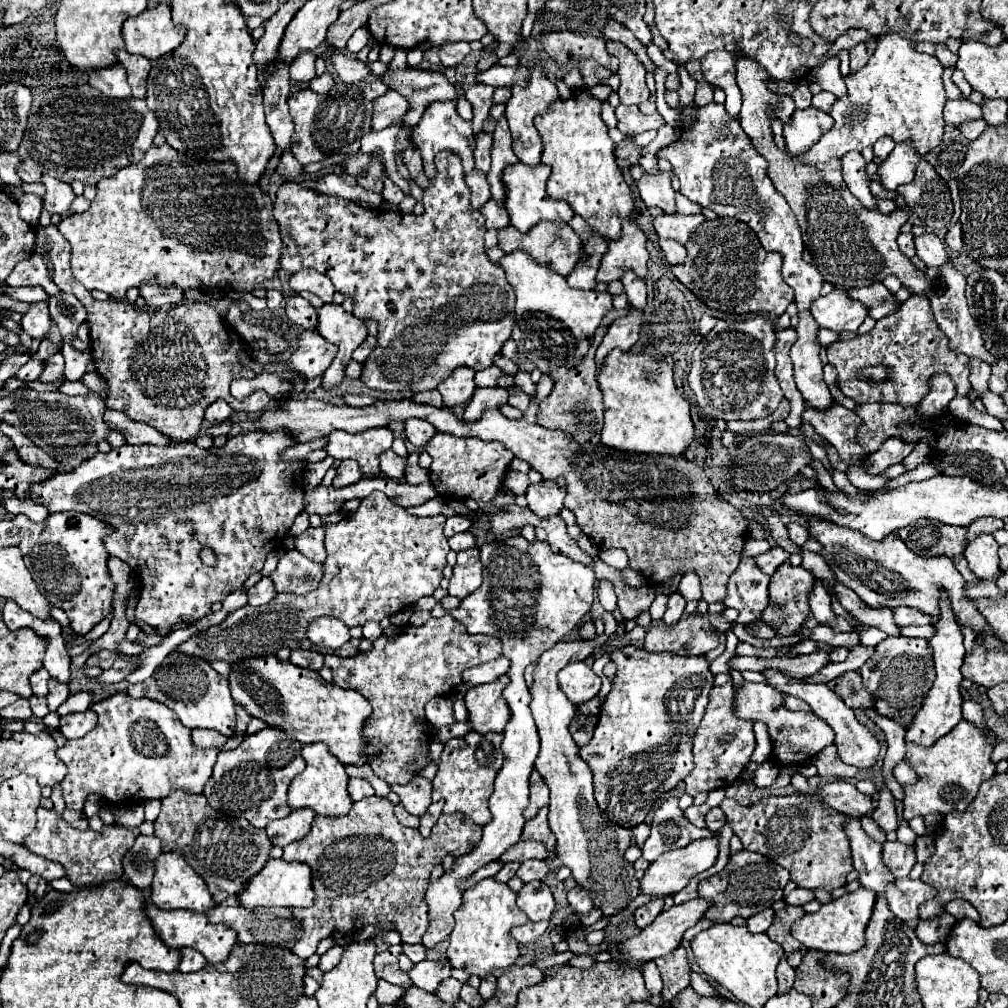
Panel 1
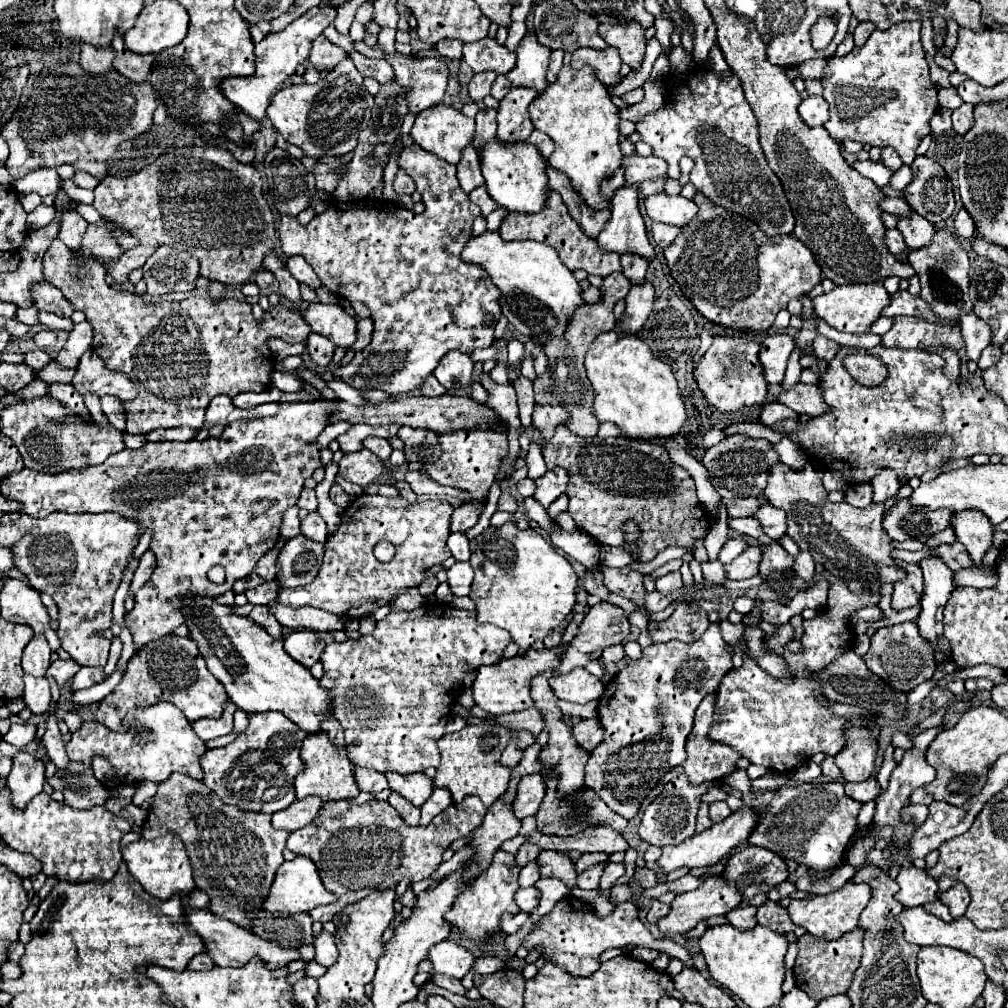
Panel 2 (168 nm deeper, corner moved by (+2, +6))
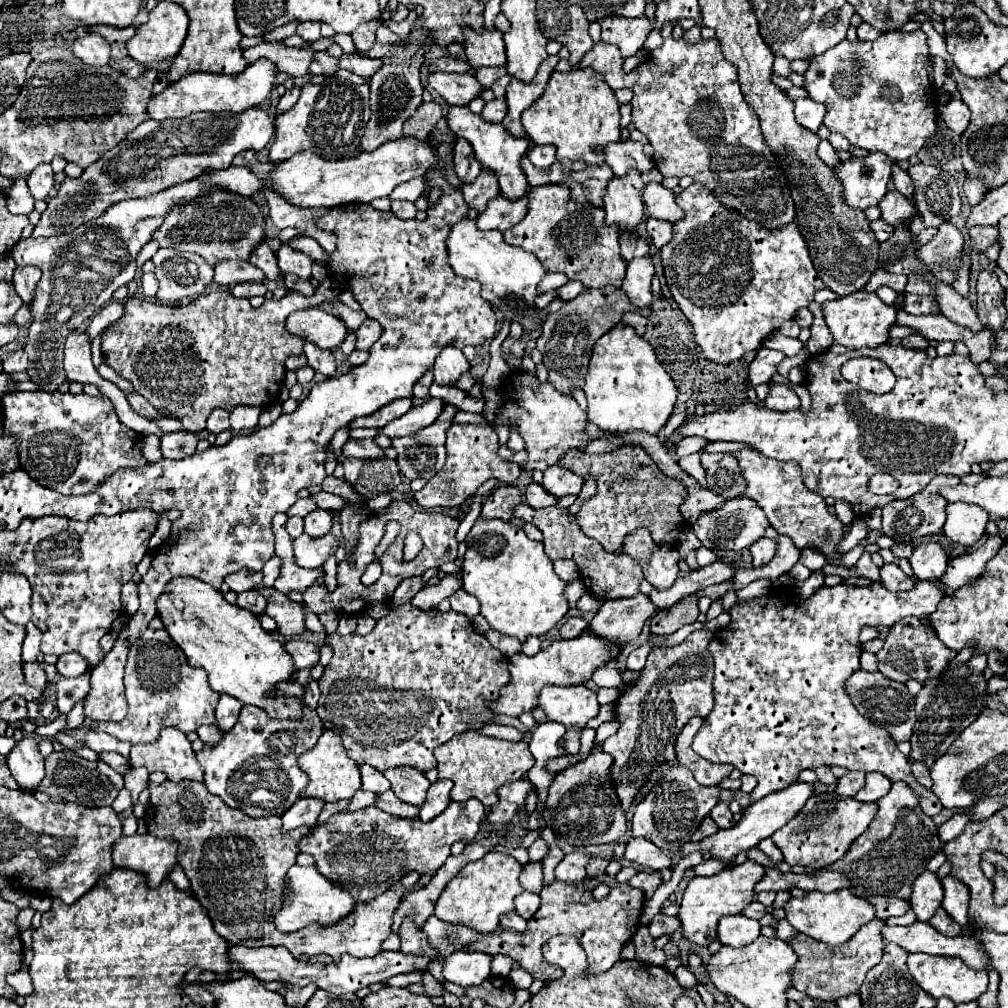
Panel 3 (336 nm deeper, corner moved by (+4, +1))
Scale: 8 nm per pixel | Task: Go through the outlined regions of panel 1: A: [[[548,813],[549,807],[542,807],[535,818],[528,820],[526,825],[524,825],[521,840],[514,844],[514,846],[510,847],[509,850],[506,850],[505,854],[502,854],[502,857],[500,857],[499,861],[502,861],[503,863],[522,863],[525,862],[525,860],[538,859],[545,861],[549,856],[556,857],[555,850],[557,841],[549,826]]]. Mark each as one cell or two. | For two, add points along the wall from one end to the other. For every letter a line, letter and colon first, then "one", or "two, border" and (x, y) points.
A: two, border (521, 840), (534, 839), (540, 841), (545, 846), (549, 855)

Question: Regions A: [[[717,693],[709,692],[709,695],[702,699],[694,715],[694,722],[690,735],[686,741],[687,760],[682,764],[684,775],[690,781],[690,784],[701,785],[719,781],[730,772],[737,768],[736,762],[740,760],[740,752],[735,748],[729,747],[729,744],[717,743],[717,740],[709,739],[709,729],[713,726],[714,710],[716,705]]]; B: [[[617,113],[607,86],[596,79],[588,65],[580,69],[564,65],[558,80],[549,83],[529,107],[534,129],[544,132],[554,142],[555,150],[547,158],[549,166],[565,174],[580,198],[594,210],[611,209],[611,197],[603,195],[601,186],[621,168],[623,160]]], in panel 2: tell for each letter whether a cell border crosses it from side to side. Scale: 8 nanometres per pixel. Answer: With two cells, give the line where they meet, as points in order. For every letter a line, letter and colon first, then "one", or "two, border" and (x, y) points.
A: one
B: one

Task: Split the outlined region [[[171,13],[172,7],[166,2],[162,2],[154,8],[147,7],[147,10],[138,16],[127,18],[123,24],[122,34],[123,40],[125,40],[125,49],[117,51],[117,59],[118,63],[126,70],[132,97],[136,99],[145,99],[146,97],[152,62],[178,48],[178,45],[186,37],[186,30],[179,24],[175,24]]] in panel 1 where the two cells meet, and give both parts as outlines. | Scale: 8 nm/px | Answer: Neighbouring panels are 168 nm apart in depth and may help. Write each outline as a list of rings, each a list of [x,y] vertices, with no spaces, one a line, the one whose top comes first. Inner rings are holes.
[[[162,2],[162,4],[154,6],[154,8],[147,7],[147,10],[138,16],[127,18],[122,29],[126,51],[130,54],[148,58],[148,60],[153,62],[164,56],[164,54],[169,54],[169,52],[178,48],[178,45],[186,37],[186,30],[179,24],[175,24],[171,13],[172,7],[166,2]]]
[[[126,49],[117,51],[117,59],[118,63],[126,70],[132,97],[145,99],[149,72],[152,69],[152,61],[137,54],[130,54]]]

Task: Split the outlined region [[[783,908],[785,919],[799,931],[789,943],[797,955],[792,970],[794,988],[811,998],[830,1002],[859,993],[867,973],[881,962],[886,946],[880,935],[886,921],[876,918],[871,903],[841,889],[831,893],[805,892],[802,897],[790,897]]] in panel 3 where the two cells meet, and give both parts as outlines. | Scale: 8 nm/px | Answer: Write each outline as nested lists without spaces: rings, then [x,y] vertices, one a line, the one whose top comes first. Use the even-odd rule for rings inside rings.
[[[845,889],[831,893],[805,892],[802,897],[790,897],[783,908],[785,919],[796,931],[832,946],[843,945],[856,931],[876,918],[876,910],[867,899],[856,897]]]
[[[874,918],[843,945],[835,946],[827,945],[800,932],[796,934],[789,943],[797,955],[792,970],[794,988],[811,998],[830,1002],[859,993],[867,973],[882,960],[886,943],[880,933],[885,923],[884,919]]]

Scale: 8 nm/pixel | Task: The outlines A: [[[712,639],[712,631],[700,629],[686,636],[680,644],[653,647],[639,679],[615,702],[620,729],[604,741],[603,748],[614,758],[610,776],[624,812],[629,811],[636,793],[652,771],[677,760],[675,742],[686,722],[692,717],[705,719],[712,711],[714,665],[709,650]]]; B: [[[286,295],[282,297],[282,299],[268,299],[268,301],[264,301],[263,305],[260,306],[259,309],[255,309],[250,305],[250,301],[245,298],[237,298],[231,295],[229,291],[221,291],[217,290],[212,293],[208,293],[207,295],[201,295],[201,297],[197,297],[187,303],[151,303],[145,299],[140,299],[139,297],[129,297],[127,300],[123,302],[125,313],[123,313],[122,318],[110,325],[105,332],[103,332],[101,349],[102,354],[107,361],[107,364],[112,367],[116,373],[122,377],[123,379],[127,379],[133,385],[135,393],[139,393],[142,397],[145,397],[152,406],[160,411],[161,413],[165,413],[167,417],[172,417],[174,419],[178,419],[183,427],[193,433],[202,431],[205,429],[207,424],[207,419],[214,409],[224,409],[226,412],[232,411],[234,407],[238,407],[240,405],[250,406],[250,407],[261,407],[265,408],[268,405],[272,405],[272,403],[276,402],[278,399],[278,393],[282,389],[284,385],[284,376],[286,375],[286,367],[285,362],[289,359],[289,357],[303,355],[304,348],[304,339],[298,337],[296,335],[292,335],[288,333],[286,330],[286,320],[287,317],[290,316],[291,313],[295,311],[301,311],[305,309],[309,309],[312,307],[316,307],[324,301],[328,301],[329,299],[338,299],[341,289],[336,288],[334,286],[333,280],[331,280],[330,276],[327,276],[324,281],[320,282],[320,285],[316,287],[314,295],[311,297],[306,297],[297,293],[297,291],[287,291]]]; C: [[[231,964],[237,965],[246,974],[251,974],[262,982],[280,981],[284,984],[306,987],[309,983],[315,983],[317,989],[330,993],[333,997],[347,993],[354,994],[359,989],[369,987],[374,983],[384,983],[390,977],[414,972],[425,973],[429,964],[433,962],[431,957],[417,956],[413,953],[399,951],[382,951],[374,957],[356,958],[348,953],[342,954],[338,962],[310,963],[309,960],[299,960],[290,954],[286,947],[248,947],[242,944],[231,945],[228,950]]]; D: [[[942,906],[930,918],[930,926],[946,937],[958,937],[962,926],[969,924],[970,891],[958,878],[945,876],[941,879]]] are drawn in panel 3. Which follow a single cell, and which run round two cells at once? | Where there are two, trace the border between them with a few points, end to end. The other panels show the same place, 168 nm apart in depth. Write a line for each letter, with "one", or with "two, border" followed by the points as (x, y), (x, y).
A: one
B: one
C: one
D: two, border (940, 906), (950, 916), (961, 926)

